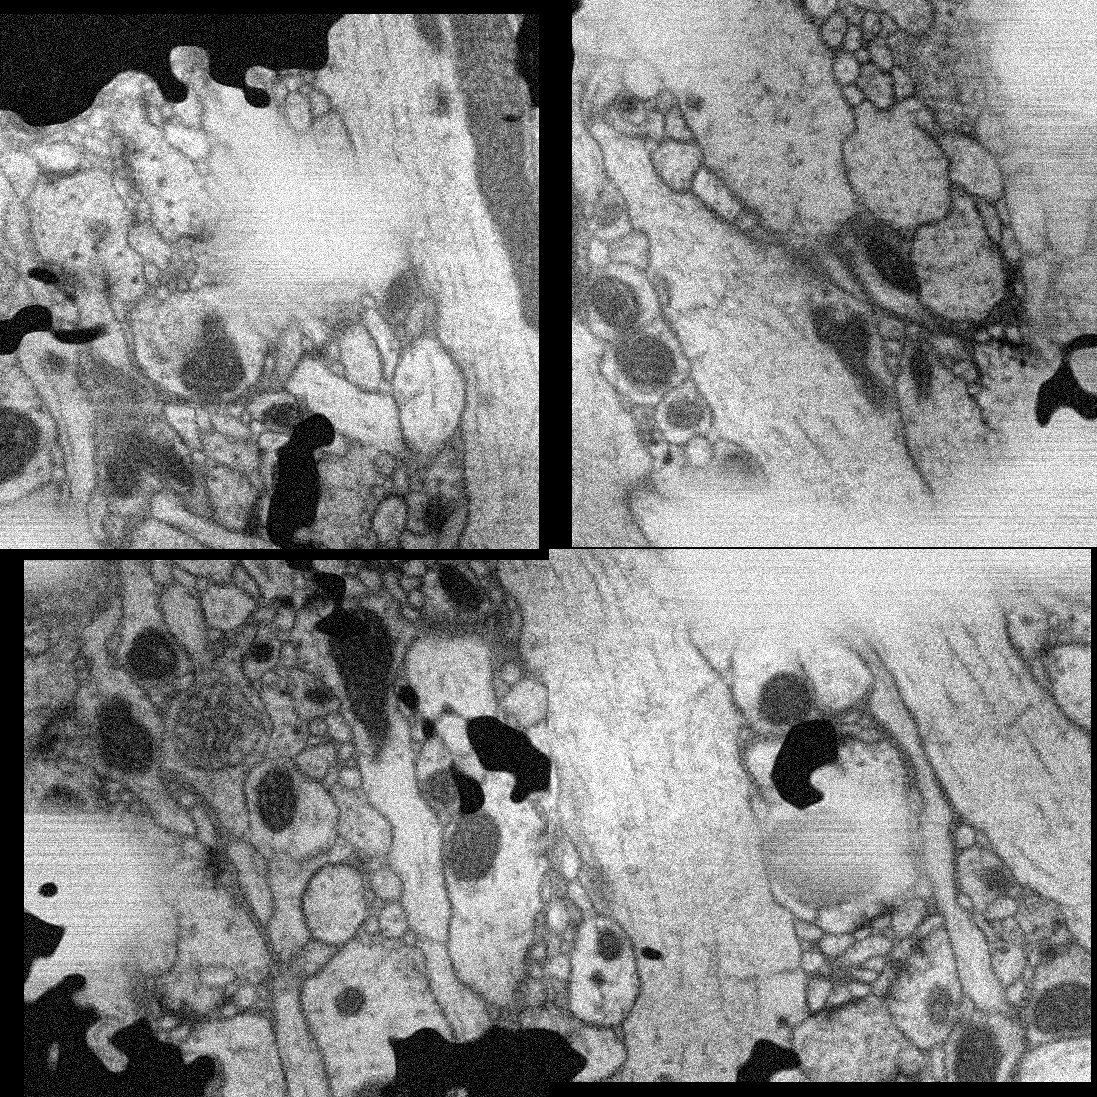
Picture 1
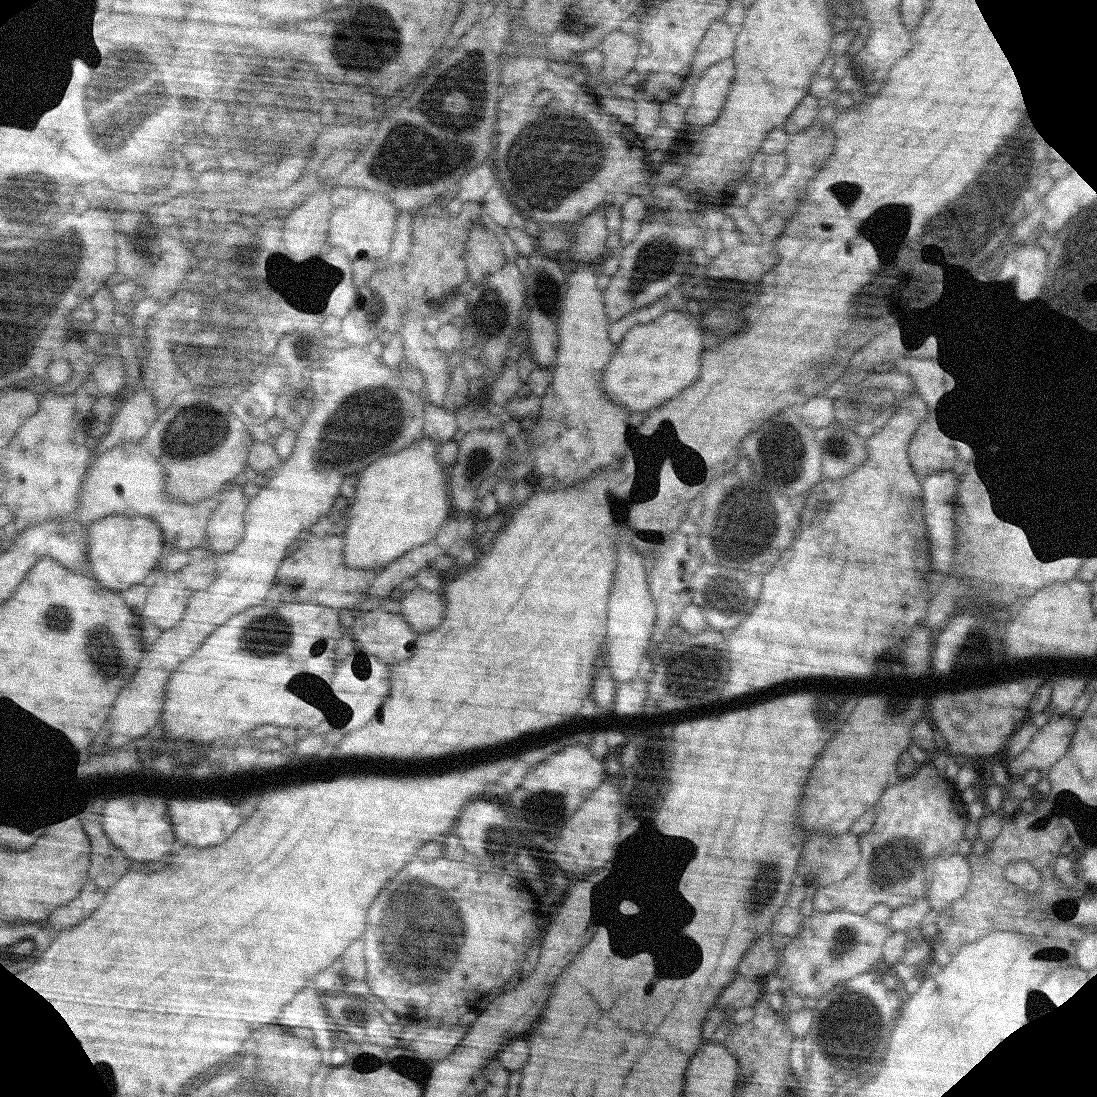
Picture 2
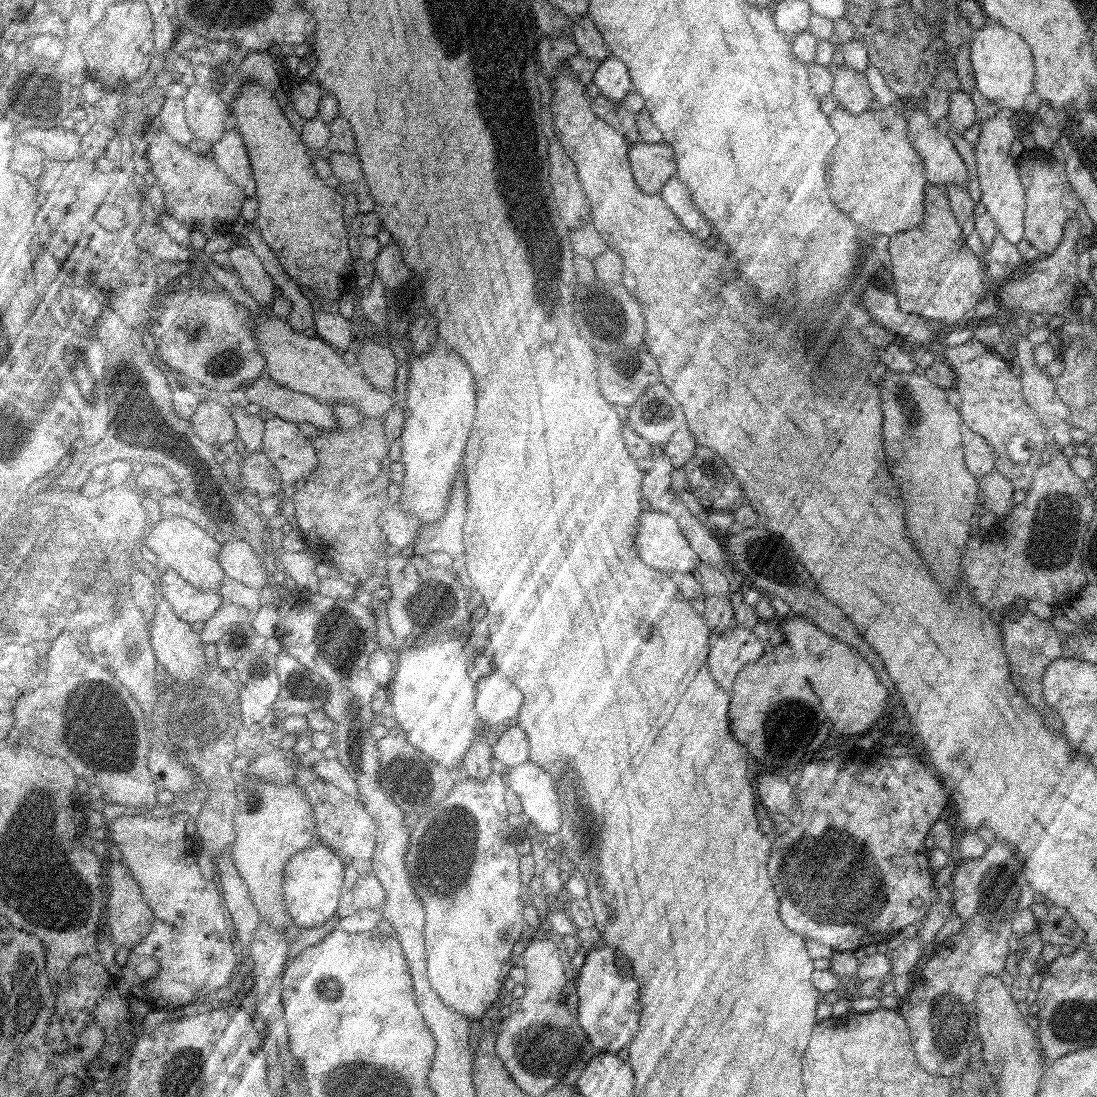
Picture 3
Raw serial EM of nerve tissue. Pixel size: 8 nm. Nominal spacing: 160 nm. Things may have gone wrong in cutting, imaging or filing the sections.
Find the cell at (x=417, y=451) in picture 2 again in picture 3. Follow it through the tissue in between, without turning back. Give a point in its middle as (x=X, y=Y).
(x=434, y=699)

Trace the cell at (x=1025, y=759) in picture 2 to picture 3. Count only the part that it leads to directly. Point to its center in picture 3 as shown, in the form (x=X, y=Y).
(x=1002, y=195)

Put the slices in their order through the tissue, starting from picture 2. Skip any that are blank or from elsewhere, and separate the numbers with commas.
2, 1, 3

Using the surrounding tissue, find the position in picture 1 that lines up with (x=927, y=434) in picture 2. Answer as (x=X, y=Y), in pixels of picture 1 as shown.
(x=663, y=159)

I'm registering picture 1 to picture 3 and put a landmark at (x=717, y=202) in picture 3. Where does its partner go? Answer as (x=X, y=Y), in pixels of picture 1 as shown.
(x=740, y=200)

